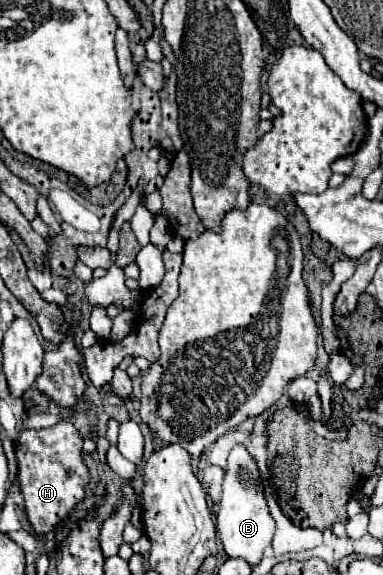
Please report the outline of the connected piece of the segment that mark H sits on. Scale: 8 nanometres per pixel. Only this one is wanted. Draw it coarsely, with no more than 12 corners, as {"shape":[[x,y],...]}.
{"shape":[[61,421],[18,432],[18,482],[34,532],[84,498],[82,436]]}

